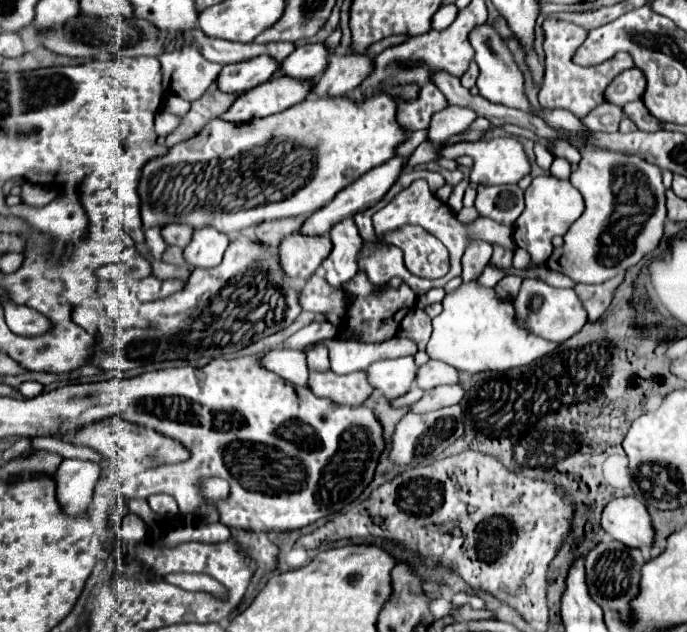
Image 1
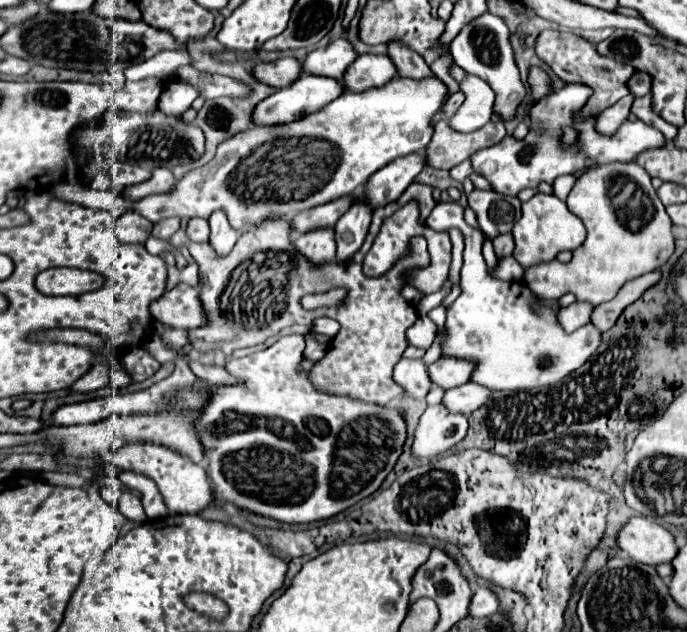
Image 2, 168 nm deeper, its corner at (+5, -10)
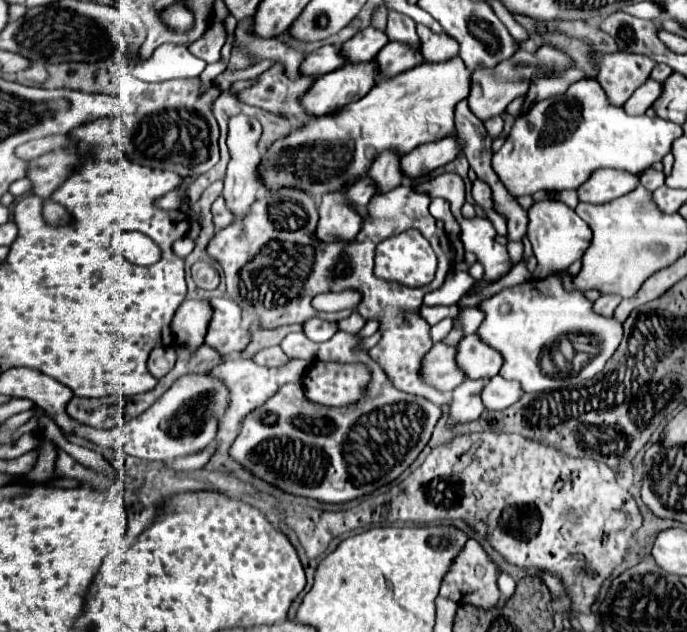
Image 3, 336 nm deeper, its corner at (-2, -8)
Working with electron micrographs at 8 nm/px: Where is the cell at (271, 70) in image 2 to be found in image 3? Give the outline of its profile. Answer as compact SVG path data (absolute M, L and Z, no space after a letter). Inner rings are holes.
M322 46L314 52L310 52L302 64L300 64L300 74L302 76L322 76L322 74L328 74L336 68L344 66L344 60L338 56L338 48L336 46Z

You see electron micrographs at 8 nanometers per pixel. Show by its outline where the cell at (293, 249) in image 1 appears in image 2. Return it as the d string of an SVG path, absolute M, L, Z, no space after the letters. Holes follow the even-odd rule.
M317 228L293 238L293 244L307 258L315 260L315 264L329 264L335 260L335 230L333 228Z

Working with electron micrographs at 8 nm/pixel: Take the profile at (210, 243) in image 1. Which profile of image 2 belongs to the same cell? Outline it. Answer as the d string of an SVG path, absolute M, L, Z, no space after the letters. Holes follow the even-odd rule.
M215 210L209 218L211 224L211 238L209 242L213 244L215 252L219 252L221 256L231 252L231 248L235 246L235 242L239 240L239 232L235 228L231 228L227 214L223 210Z

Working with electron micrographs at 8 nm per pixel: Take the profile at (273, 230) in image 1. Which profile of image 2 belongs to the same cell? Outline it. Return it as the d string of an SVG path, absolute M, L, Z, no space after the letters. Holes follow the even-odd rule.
M341 196L329 204L323 204L323 206L317 206L317 208L311 208L311 210L297 214L291 220L291 224L293 224L293 230L299 230L299 232L309 232L315 228L329 228L349 208L351 208L351 196Z

